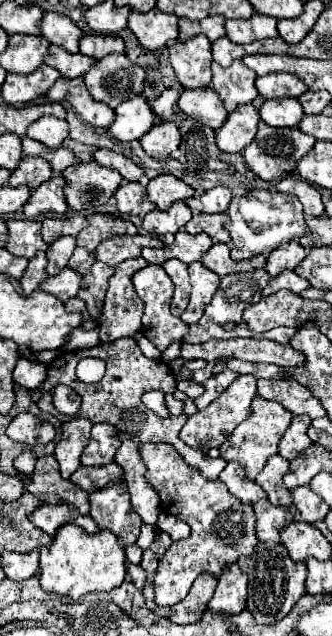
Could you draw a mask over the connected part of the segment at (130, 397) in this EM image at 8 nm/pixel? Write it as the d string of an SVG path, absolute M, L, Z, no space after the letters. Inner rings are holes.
M129 337L117 339L117 341L109 341L103 345L97 345L93 349L85 349L85 351L73 351L73 353L63 353L59 355L49 367L47 367L47 379L41 383L39 391L41 391L41 399L37 401L37 407L45 413L50 413L58 417L61 422L66 422L72 419L70 416L62 416L58 414L51 402L51 383L63 383L71 389L75 389L83 403L79 407L79 413L75 415L77 419L89 419L91 423L109 423L117 429L117 435L121 439L121 449L115 455L115 463L123 467L125 471L125 479L127 479L127 487L131 493L131 503L135 507L135 511L139 513L142 521L145 524L155 526L158 520L159 513L161 513L161 499L157 497L157 491L145 481L145 463L141 461L139 455L139 445L143 443L171 443L179 455L193 467L197 469L205 479L213 481L219 477L219 473L223 471L223 467L227 465L223 459L211 459L201 451L195 451L191 447L187 447L177 435L181 431L181 427L185 425L185 421L189 419L187 415L179 415L179 417L167 417L161 419L157 417L151 409L147 409L141 403L143 393L147 391L163 391L163 393L173 393L175 391L175 375L169 369L167 363L163 363L161 359L147 359L137 343ZM83 357L97 357L103 359L107 363L107 371L103 375L103 379L99 383L87 385L83 381L77 379L75 375L75 367L79 363L79 359Z

